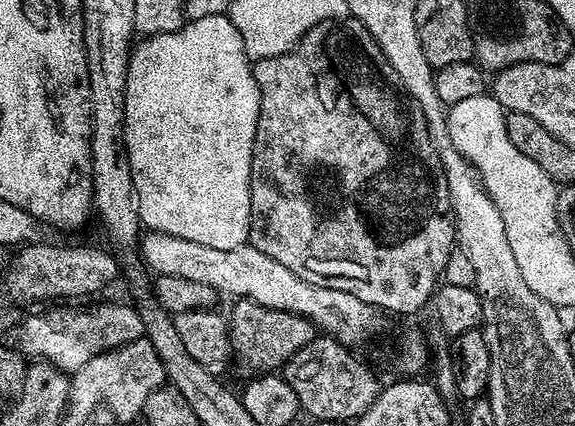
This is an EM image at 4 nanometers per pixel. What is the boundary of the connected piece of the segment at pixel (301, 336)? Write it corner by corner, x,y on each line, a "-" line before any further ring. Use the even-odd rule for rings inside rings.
242,298
231,303
230,333
235,361
256,370
252,372
276,372
292,359
306,344
317,337
318,328
308,318
285,310
266,308
262,304

